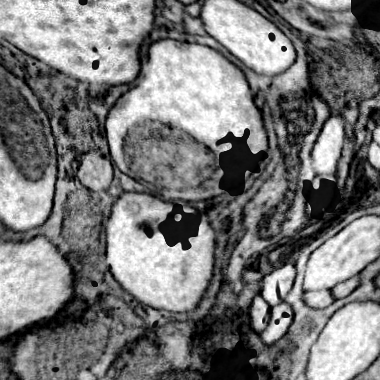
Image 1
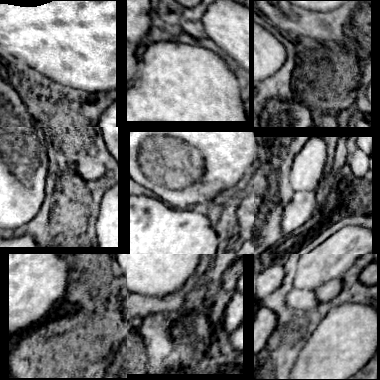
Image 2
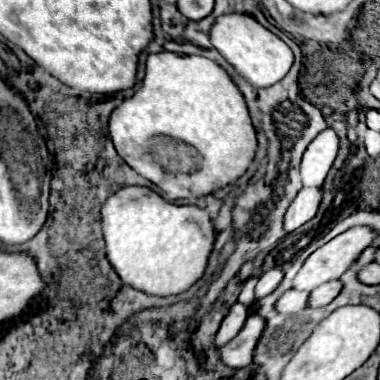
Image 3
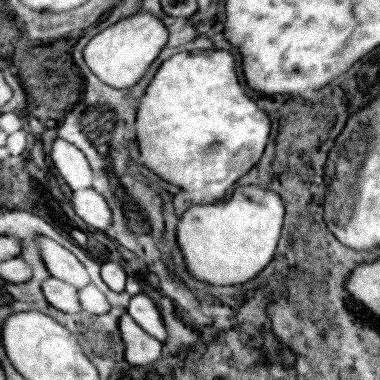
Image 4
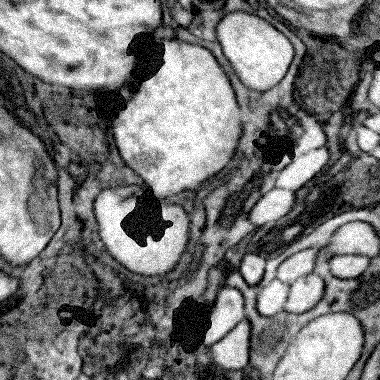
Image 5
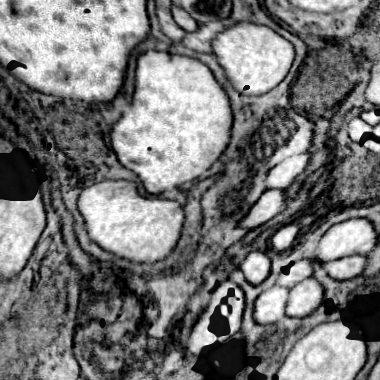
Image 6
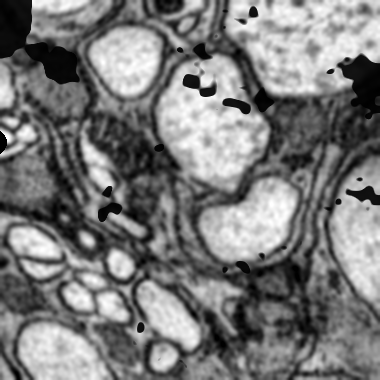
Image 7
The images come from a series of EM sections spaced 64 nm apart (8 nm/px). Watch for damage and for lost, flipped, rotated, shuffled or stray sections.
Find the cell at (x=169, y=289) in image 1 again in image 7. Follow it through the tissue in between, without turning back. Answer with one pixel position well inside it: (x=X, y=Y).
(x=240, y=233)

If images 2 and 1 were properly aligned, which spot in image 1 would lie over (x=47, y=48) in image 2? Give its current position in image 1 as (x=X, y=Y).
(x=55, y=46)

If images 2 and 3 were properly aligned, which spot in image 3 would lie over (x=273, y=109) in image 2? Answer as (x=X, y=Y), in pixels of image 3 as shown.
(x=287, y=109)

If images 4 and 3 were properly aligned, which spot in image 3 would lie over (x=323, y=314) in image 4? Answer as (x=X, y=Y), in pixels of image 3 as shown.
(x=55, y=311)

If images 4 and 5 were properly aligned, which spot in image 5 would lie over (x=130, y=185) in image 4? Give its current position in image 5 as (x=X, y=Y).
(x=244, y=185)

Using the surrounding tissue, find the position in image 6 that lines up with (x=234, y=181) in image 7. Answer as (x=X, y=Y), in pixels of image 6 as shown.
(x=147, y=181)

